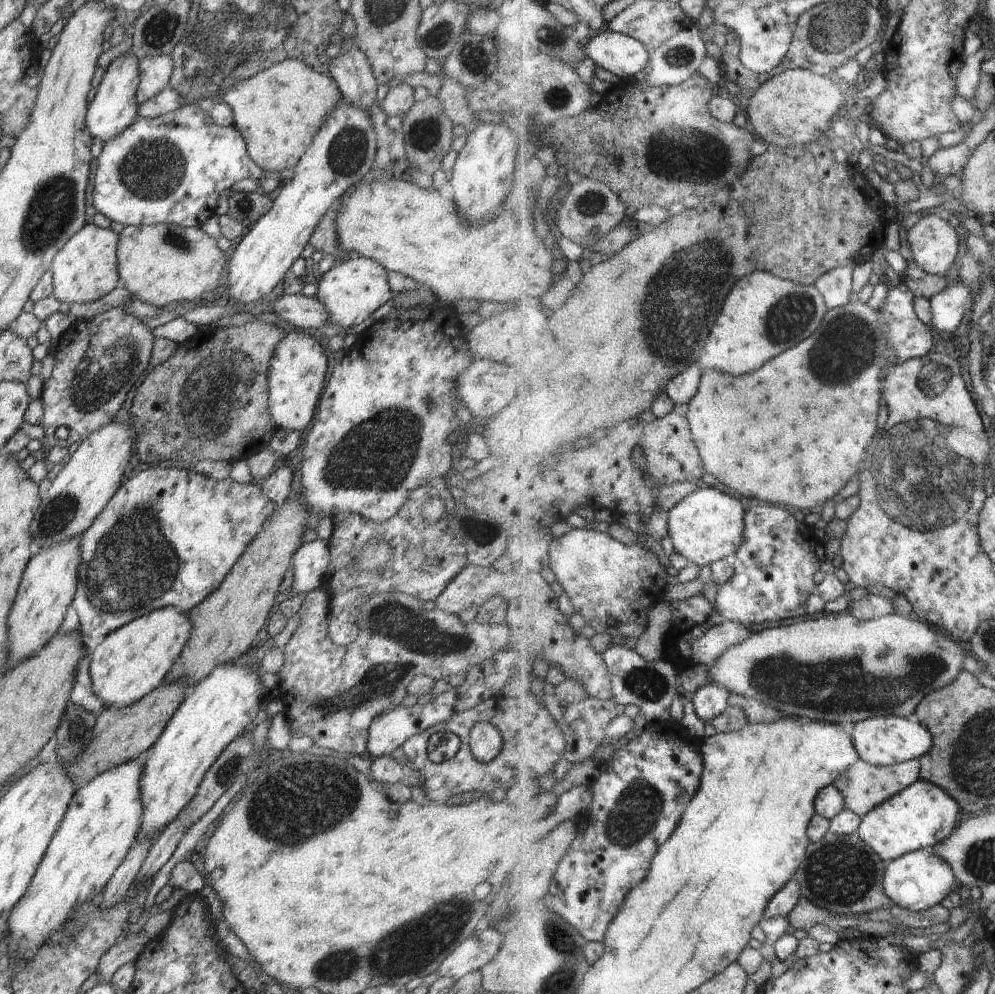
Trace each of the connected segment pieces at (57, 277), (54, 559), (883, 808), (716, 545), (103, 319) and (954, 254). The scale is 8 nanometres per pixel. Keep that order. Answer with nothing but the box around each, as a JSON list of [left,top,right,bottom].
[[51,224,120,304],[6,536,81,672],[858,779,961,864],[669,488,747,567],[40,301,156,449],[908,214,961,280]]

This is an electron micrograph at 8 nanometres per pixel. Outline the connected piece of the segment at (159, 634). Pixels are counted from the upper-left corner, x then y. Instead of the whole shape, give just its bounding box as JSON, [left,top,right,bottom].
[90,608,192,709]

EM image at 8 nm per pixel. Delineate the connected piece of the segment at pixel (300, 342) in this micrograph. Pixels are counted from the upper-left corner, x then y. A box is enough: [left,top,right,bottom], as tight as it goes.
[268,332,330,431]

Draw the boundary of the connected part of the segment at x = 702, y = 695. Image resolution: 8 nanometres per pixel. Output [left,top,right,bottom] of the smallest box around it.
[693,684,732,725]

